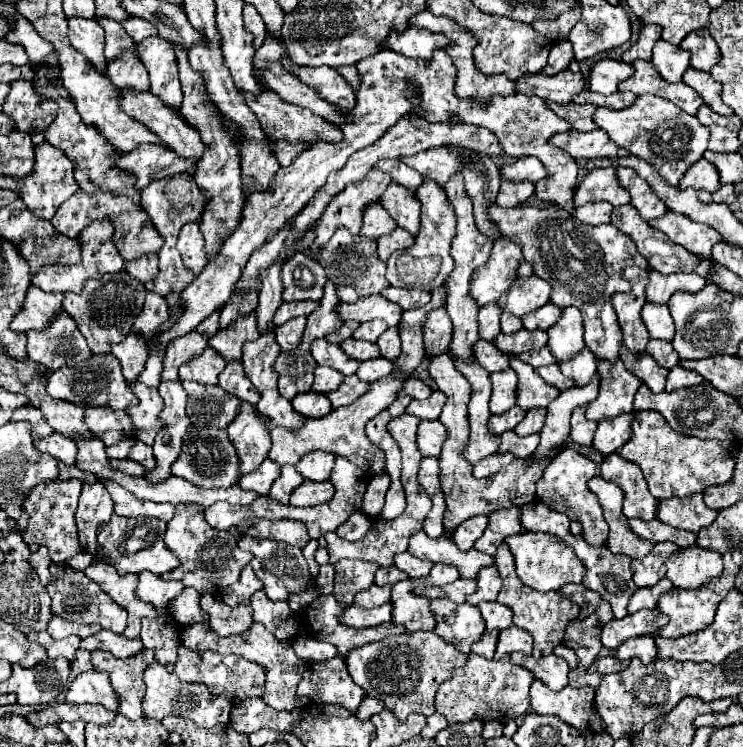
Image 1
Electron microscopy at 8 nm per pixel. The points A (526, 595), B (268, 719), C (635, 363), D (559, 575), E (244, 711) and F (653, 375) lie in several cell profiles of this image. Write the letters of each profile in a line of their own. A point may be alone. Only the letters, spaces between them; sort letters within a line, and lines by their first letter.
A
B E
C F
D

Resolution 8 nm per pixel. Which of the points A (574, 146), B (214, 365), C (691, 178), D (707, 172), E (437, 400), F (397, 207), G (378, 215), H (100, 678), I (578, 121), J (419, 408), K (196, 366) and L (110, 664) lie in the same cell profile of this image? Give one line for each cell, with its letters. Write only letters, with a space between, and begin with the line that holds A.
A
B K
C D
E J
F
G
H
I
L

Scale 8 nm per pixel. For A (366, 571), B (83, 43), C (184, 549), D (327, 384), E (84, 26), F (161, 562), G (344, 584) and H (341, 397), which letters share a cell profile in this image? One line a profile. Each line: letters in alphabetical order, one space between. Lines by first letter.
A G
B E
C
D
F
H

